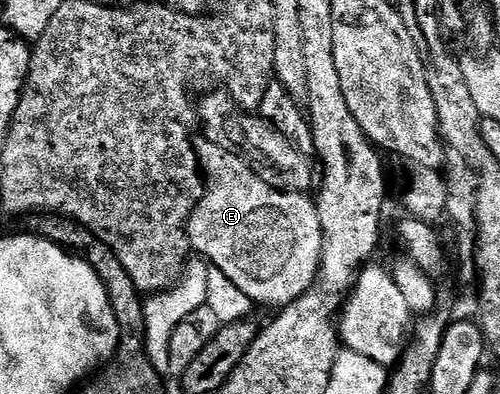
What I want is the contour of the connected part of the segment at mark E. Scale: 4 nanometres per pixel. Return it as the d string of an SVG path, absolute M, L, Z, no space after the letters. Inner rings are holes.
M195 139L195 152L205 180L201 201L187 218L187 241L192 252L204 255L237 290L255 303L282 309L297 301L315 283L319 262L323 260L323 230L315 199L297 191L278 191L265 185L261 177L237 153L213 145L213 141Z

